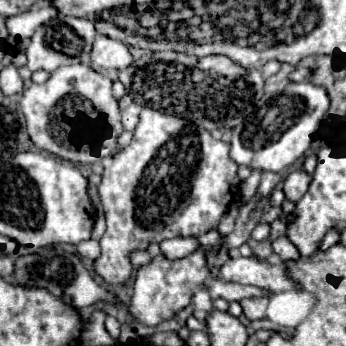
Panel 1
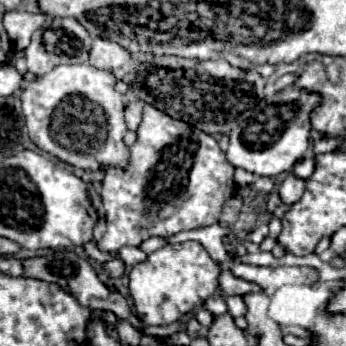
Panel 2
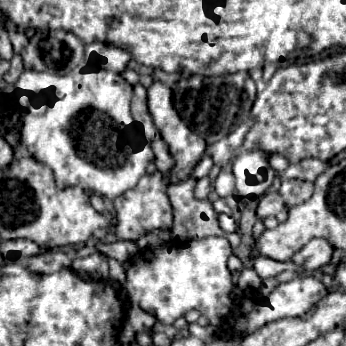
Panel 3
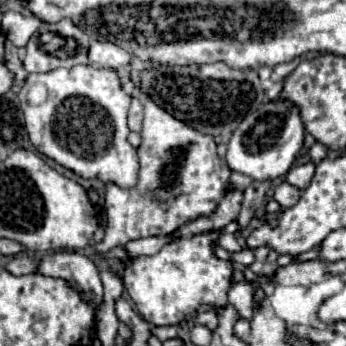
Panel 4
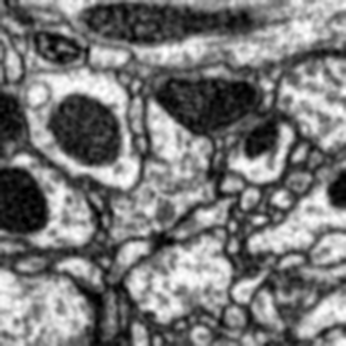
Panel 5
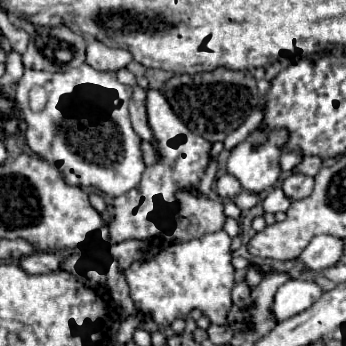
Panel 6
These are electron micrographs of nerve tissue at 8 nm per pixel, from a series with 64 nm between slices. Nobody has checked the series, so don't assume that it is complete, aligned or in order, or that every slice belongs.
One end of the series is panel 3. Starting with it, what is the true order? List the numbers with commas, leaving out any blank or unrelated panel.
3, 6, 5, 4, 2, 1

